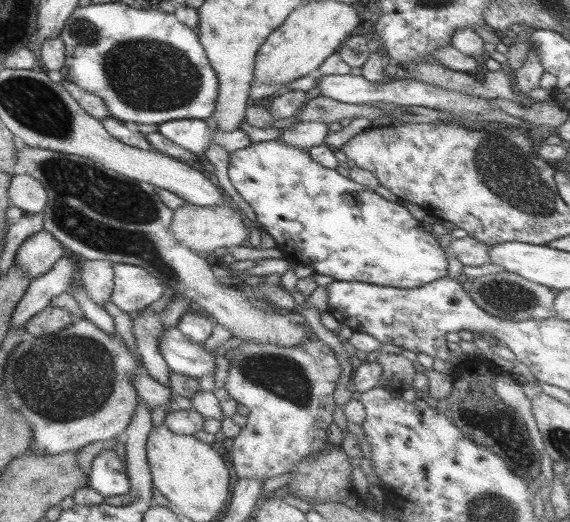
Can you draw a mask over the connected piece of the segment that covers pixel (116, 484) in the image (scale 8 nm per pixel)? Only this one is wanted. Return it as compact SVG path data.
M113 446L101 450L91 462L88 486L103 497L127 494L131 485L123 465Z

